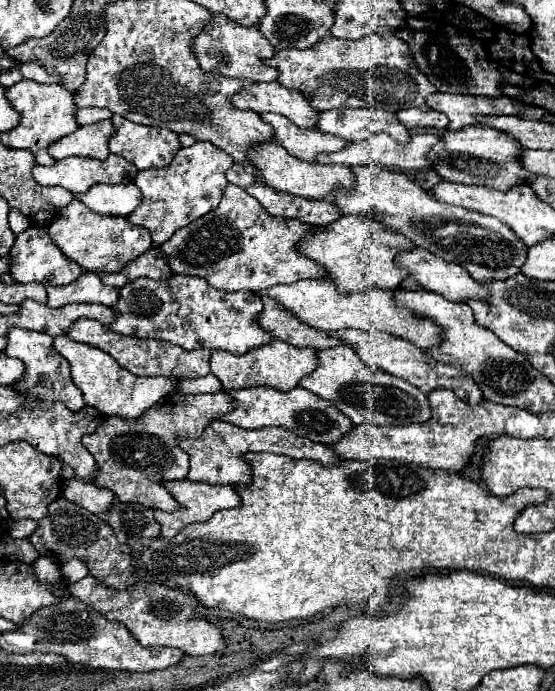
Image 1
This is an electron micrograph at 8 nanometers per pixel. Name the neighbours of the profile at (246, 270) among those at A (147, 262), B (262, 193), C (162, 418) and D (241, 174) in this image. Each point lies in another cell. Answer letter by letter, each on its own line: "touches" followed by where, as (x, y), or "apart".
A: touches (164, 259)
B: touches (262, 205)
C: apart
D: touches (238, 186)

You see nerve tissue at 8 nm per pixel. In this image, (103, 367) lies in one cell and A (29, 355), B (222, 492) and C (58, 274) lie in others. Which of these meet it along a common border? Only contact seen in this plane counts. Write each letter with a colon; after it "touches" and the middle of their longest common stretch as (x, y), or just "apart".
A: touches (69, 371)
B: apart
C: apart

